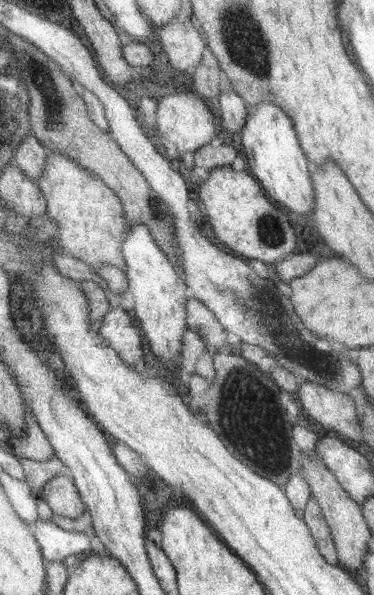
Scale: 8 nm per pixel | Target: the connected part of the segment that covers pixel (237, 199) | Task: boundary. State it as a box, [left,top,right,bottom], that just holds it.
[196,166,298,268]

